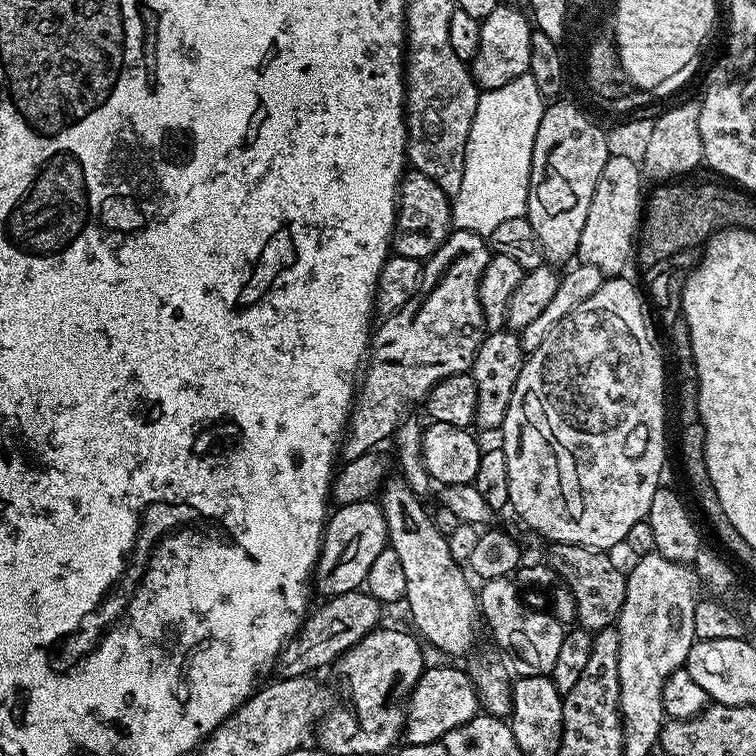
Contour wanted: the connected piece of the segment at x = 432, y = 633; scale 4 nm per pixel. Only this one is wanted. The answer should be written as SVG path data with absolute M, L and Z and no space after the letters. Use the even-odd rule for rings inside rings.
M400 474L384 481L378 503L386 518L389 545L402 562L406 578L404 600L412 615L411 627L438 651L467 657L473 651L476 623L479 625L482 617L477 589L464 577L461 563L451 557L448 537L441 534L432 520L432 512L424 509L425 501L412 492Z

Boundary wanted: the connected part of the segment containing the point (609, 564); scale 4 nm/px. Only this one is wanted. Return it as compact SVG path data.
M577 544L551 545L552 553L546 557L547 563L556 571L557 577L564 581L565 586L574 594L576 603L576 619L581 629L593 634L603 628L611 628L616 623L622 610L622 602L626 598L626 576L611 560L604 550L583 548Z

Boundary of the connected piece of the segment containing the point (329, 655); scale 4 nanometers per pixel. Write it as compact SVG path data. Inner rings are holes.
M357 590L327 597L320 609L313 611L305 619L300 631L288 641L280 651L274 669L279 679L294 678L319 673L319 668L335 665L346 650L350 650L366 634L370 634L381 623L382 604L367 590ZM316 612L316 613L315 613Z

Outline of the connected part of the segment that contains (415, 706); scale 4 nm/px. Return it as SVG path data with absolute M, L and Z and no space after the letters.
M425 667L424 675L414 686L411 696L406 701L403 739L408 744L429 744L450 734L450 730L470 722L480 711L480 699L476 687L472 685L472 680L463 667Z

